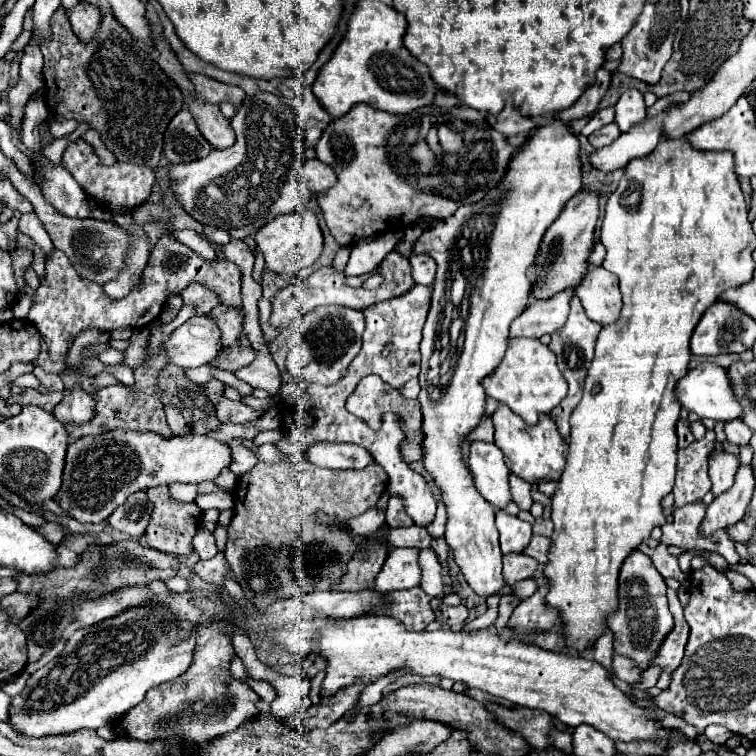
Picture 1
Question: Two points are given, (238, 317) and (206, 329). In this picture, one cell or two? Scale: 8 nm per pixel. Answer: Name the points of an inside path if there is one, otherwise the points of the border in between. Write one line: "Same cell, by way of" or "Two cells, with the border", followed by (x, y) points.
Two cells, with the border (207, 313), (207, 315), (211, 317), (211, 319), (214, 319), (216, 321), (216, 324), (220, 329), (220, 344), (223, 347)

